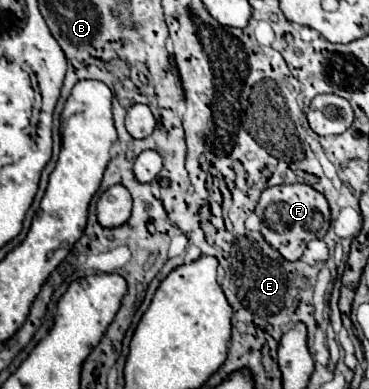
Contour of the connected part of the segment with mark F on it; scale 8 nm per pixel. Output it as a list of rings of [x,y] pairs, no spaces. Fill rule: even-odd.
[[[306,183],[268,187],[256,205],[256,215],[262,219],[260,231],[266,241],[288,261],[300,259],[306,245],[312,239],[322,239],[330,227],[330,209],[326,197]]]

